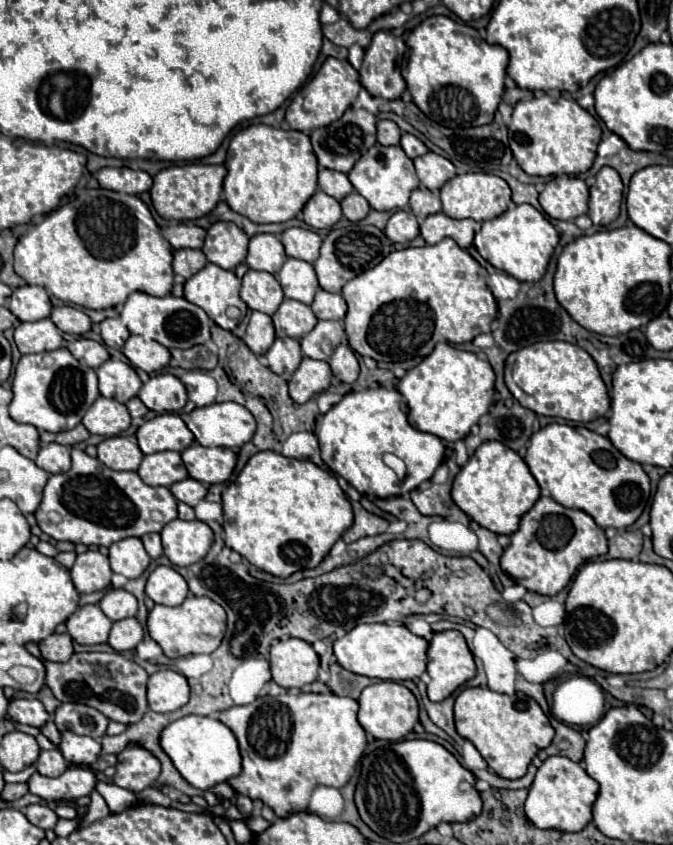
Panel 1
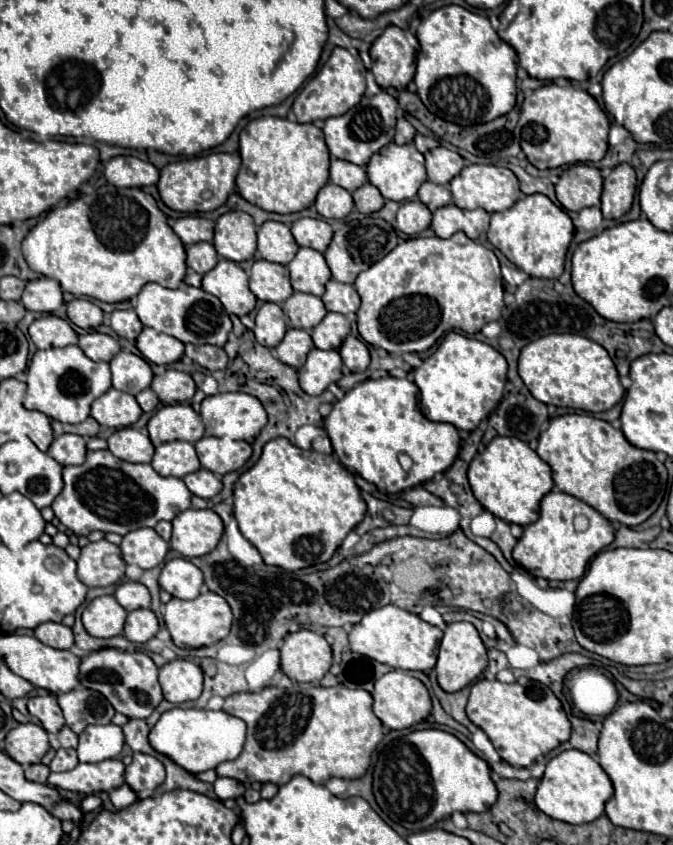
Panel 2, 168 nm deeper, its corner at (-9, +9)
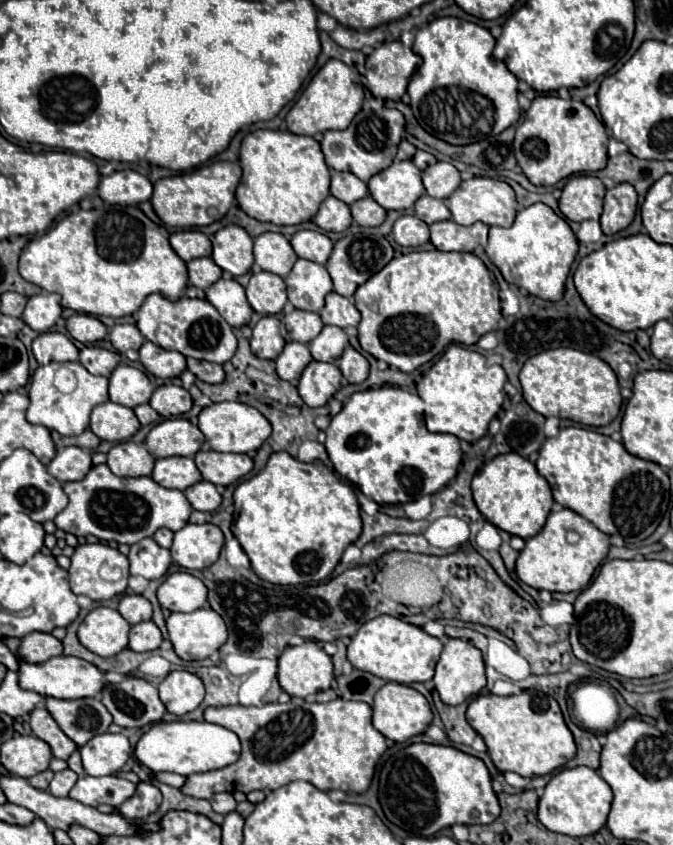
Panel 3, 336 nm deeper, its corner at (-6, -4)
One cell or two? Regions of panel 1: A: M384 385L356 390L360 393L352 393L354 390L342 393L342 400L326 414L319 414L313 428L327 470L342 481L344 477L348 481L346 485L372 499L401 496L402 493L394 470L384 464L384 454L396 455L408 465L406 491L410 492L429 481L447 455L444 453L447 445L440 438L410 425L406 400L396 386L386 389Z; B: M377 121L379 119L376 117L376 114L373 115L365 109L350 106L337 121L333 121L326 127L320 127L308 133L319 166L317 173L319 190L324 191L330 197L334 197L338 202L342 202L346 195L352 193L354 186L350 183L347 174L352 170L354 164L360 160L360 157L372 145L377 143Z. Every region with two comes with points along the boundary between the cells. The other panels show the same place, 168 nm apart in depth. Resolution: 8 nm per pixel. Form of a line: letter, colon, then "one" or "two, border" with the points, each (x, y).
A: one
B: two, border (319, 168), (331, 168), (346, 174)

